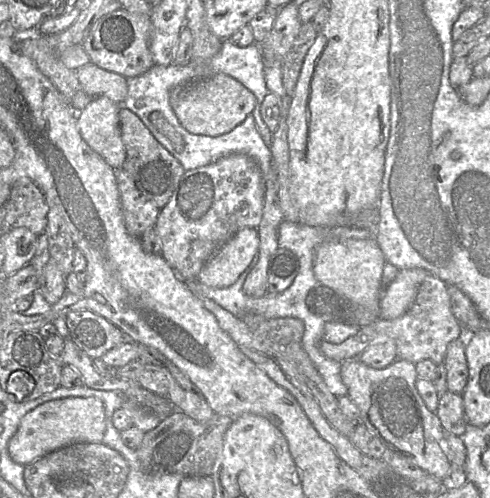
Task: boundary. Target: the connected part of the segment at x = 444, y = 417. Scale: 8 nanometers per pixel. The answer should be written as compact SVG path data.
M446 391L439 398L435 414L446 433L460 437L466 431L468 422L461 394Z

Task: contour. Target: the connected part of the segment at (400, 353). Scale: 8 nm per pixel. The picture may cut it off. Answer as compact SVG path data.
M430 275L419 285L415 299L409 309L395 319L378 318L341 344L321 341L319 350L326 357L342 362L349 358L358 357L375 339L388 337L392 339L397 349L397 359L407 360L414 364L427 359L436 365L443 363L449 344L462 337L462 329L454 317L447 284L438 277Z

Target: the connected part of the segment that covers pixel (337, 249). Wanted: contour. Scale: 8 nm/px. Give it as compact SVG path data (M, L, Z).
M373 238L327 241L316 248L313 270L321 285L330 287L366 312L379 314L385 263L386 259Z

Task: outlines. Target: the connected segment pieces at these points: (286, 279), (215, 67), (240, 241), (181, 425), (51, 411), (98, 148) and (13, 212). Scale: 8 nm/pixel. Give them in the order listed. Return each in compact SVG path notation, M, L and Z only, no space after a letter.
M279 247L270 259L268 267L268 293L277 295L285 291L299 272L297 256L286 248Z
M230 39L223 40L220 51L210 60L213 73L224 73L242 83L256 98L251 113L256 128L267 146L273 142L273 134L261 116L261 104L269 93L264 77L264 60L260 44L246 47L235 45Z
M243 228L224 243L206 262L198 282L215 288L231 286L259 251L257 228Z
M180 410L174 412L153 430L146 432L143 441L135 450L141 471L149 477L158 477L164 474L178 473L184 476L210 476L213 465L220 454L224 435L233 419L229 416L214 413L207 422L198 422Z
M69 397L55 399L36 407L20 421L17 432L8 443L8 453L18 464L27 466L43 456L75 443L102 443L106 431L105 408L102 401L94 397Z
M98 96L77 112L77 127L82 138L115 171L122 169L126 160L126 150L119 121L120 106L121 104L108 97Z
M29 178L16 180L4 205L6 228L25 227L32 233L41 235L48 224L49 207L44 194Z

